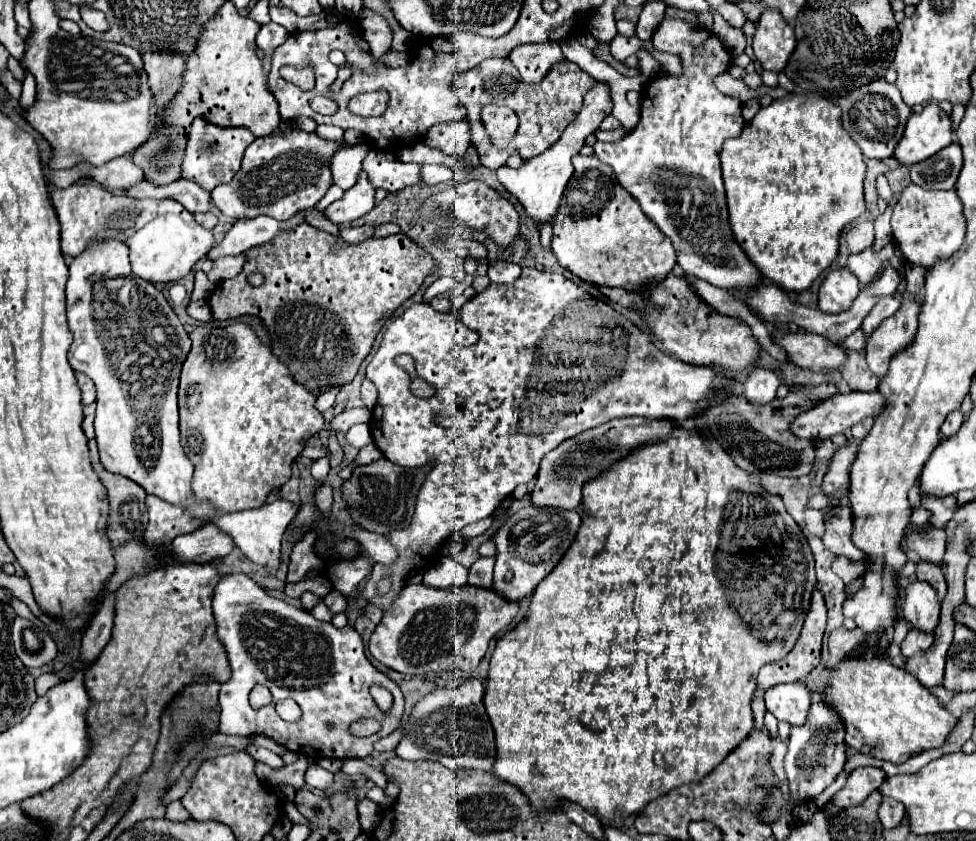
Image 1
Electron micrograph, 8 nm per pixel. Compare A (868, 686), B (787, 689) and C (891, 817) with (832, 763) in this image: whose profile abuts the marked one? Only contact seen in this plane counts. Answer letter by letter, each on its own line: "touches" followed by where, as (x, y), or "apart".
A: touches (839, 716)
B: touches (806, 716)
C: apart

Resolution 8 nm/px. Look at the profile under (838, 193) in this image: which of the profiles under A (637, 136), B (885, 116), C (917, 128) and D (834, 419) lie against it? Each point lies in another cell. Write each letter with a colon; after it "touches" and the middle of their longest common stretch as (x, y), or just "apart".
A: touches (727, 207)
B: touches (844, 128)
C: apart
D: apart

